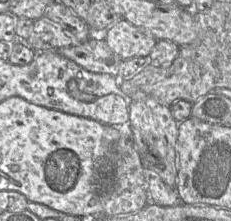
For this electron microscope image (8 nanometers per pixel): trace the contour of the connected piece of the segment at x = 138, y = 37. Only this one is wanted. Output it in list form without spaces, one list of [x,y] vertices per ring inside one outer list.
[[[125,19],[118,20],[104,33],[109,48],[123,61],[137,57],[148,57],[157,40]]]

